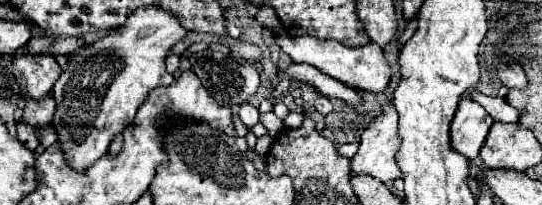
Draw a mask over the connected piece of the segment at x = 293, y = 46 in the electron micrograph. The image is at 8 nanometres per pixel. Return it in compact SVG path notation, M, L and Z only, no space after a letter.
M278 36L276 38L278 46L292 58L292 62L304 62L304 64L310 64L310 66L316 66L318 70L326 72L328 76L332 78L338 78L340 82L352 86L352 88L358 88L358 90L366 90L366 92L384 92L386 86L390 84L390 78L392 78L392 68L382 52L382 48L374 42L366 44L366 46L360 46L360 48L350 48L350 46L344 46L340 42L334 42L334 40L318 40L314 36L296 36L296 38L290 38L290 36Z

